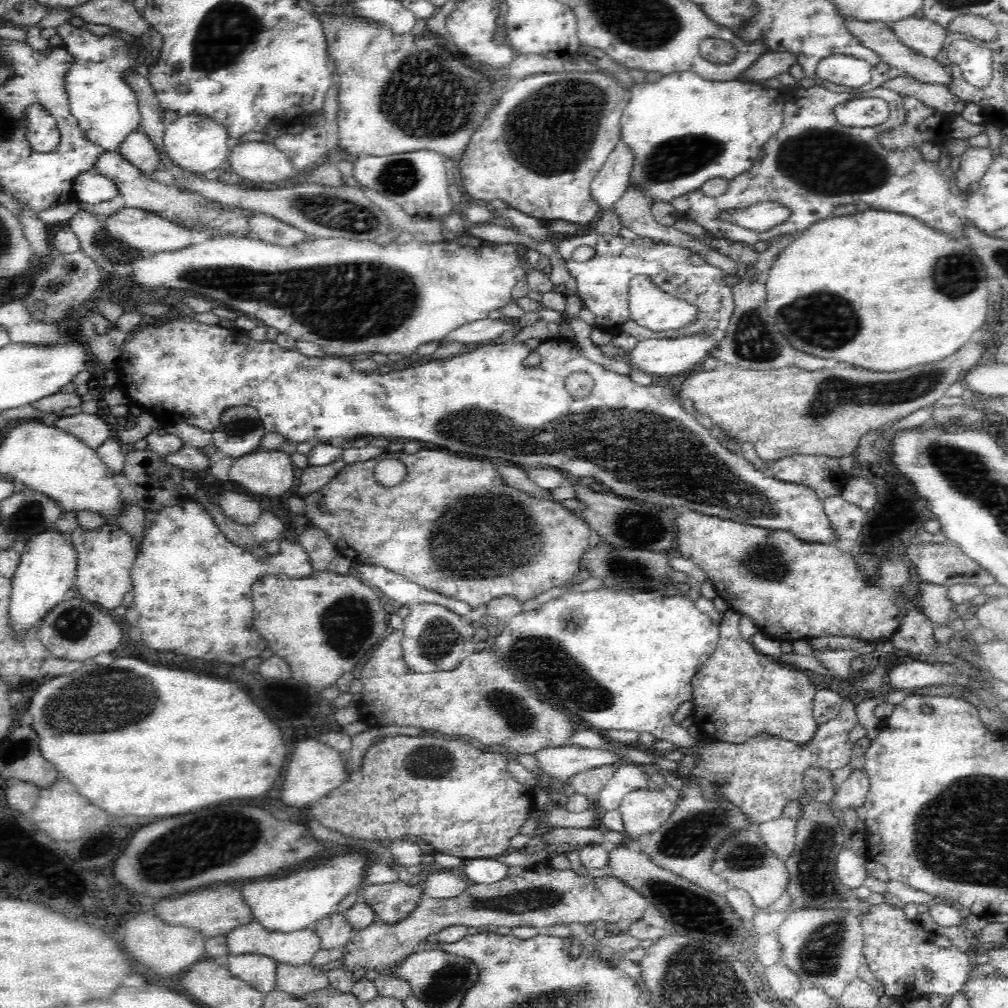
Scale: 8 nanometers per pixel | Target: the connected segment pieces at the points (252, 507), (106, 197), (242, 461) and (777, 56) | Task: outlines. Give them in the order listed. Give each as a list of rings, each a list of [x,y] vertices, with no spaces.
[[[222,492],[218,504],[229,519],[244,526],[253,525],[261,514],[260,506],[253,499],[236,492]]]
[[[98,172],[78,176],[73,186],[74,198],[84,207],[110,203],[120,195],[117,184]]]
[[[258,450],[238,457],[229,470],[229,480],[245,490],[268,498],[278,497],[294,486],[294,463],[280,450]]]
[[[768,51],[739,80],[766,82],[769,78],[777,78],[779,74],[789,72],[798,62],[799,57],[793,52]]]

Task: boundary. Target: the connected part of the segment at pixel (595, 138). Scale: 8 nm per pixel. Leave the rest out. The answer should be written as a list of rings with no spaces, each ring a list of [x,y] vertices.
[[[552,72],[552,74],[534,74],[528,76],[520,82],[512,83],[512,86],[506,90],[502,96],[502,104],[498,110],[494,110],[494,116],[490,116],[490,124],[482,126],[482,132],[473,136],[469,144],[469,158],[465,166],[459,166],[461,170],[461,182],[465,186],[466,195],[471,198],[490,200],[499,198],[506,203],[509,208],[519,210],[519,212],[528,214],[538,219],[544,219],[546,222],[552,220],[566,220],[572,223],[588,225],[602,209],[602,202],[593,195],[592,183],[614,144],[621,139],[621,118],[627,104],[630,102],[631,92],[620,88],[614,79],[600,72]]]

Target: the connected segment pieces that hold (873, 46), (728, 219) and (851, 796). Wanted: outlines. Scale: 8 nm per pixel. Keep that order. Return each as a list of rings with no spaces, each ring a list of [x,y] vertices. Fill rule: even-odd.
[[[845,22],[848,30],[866,47],[874,51],[883,63],[888,64],[888,66],[895,71],[900,71],[900,74],[907,75],[916,80],[916,82],[922,82],[922,84],[936,84],[944,88],[949,89],[953,87],[955,83],[955,74],[953,67],[949,65],[942,64],[937,58],[930,58],[918,54],[910,50],[910,48],[905,47],[900,44],[896,35],[890,30],[890,24],[886,23],[872,23],[872,24],[858,24]]]
[[[758,200],[750,205],[723,209],[715,218],[721,224],[734,224],[754,232],[767,232],[786,223],[791,216],[792,211],[776,201]]]
[[[854,768],[850,776],[838,788],[831,803],[838,812],[847,807],[862,806],[868,788],[869,776],[866,768]]]

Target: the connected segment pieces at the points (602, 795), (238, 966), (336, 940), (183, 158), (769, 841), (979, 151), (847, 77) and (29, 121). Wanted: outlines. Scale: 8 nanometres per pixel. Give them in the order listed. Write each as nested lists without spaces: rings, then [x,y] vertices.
[[[620,765],[614,777],[600,789],[594,803],[603,812],[618,810],[624,794],[640,788],[647,788],[647,776],[641,768],[634,765]]]
[[[262,953],[228,954],[229,971],[242,980],[249,981],[260,993],[276,989],[277,960]]]
[[[344,912],[332,913],[320,918],[314,925],[321,938],[321,948],[343,948],[352,938],[355,929]]]
[[[185,116],[165,125],[162,136],[161,156],[170,161],[171,166],[186,171],[190,175],[203,175],[226,165],[229,146],[226,131],[214,121],[202,117]]]
[[[780,815],[757,827],[761,840],[778,855],[780,860],[788,860],[796,847],[797,822],[795,819]]]
[[[970,147],[955,163],[955,187],[964,190],[971,182],[978,182],[992,162],[990,147]]]
[[[836,56],[820,61],[815,73],[830,83],[858,90],[870,80],[871,66],[864,60],[851,61]]]
[[[32,103],[23,111],[23,134],[26,144],[37,153],[49,153],[57,147],[61,134],[57,120],[40,103]]]

